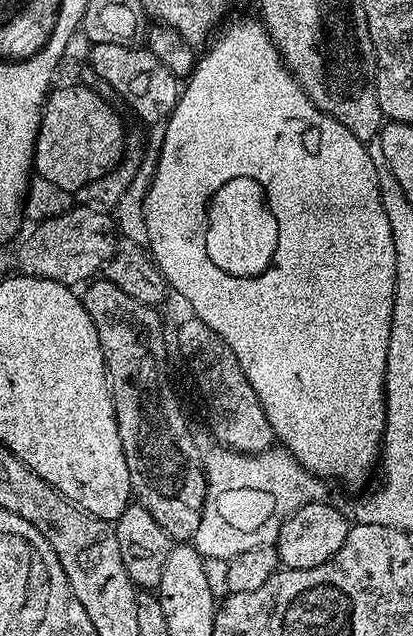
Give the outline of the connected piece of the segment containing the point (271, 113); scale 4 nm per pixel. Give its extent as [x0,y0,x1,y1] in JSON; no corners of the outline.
[145,17,397,485]

